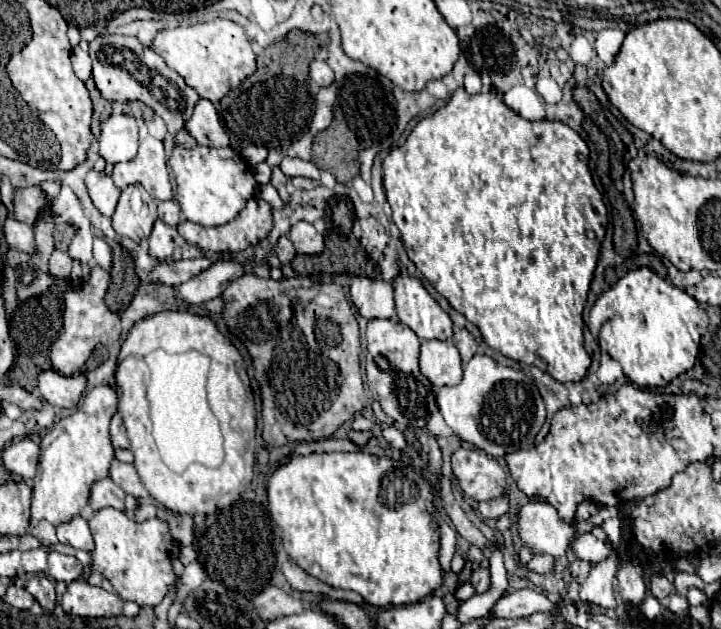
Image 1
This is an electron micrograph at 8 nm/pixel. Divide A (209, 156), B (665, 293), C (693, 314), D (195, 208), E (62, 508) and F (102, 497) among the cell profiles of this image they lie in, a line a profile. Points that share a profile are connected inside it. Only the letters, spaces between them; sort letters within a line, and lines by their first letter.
A D
B C
E
F

